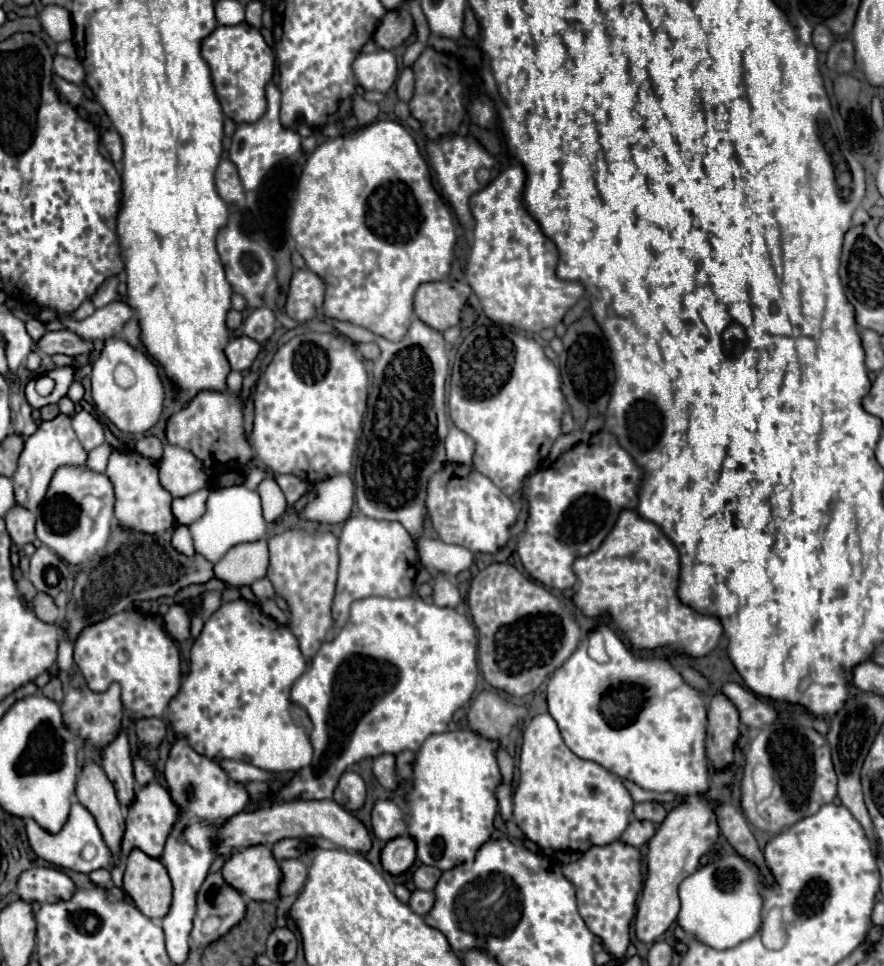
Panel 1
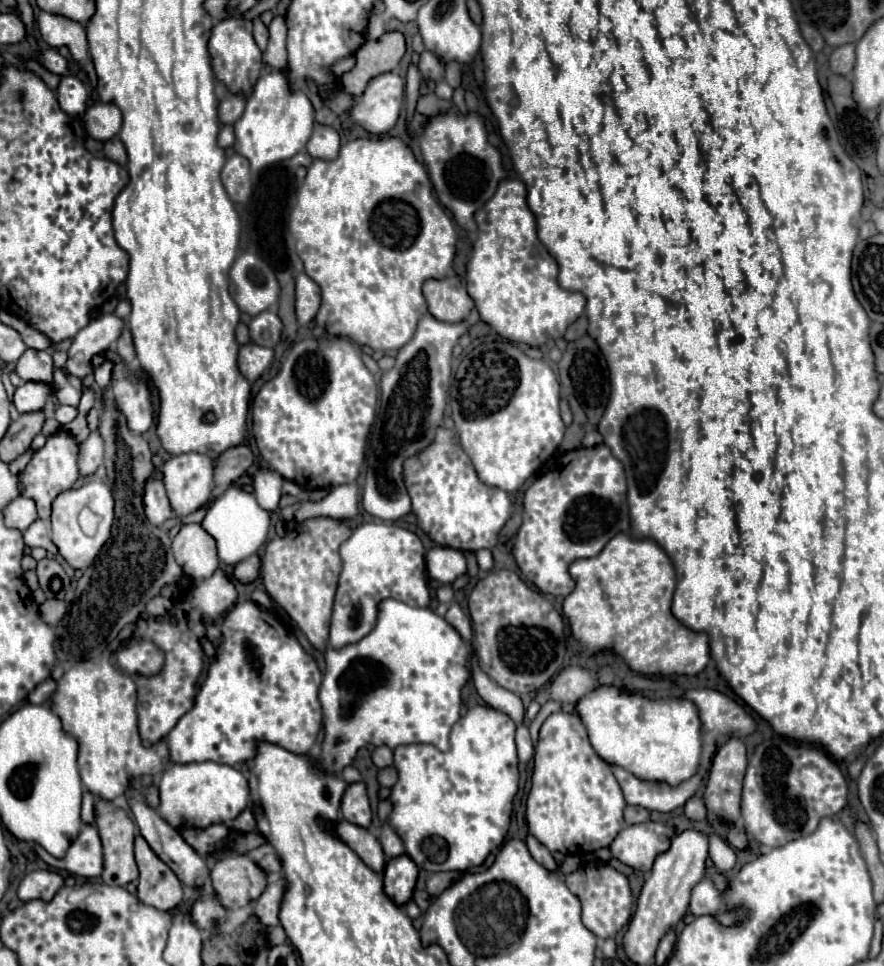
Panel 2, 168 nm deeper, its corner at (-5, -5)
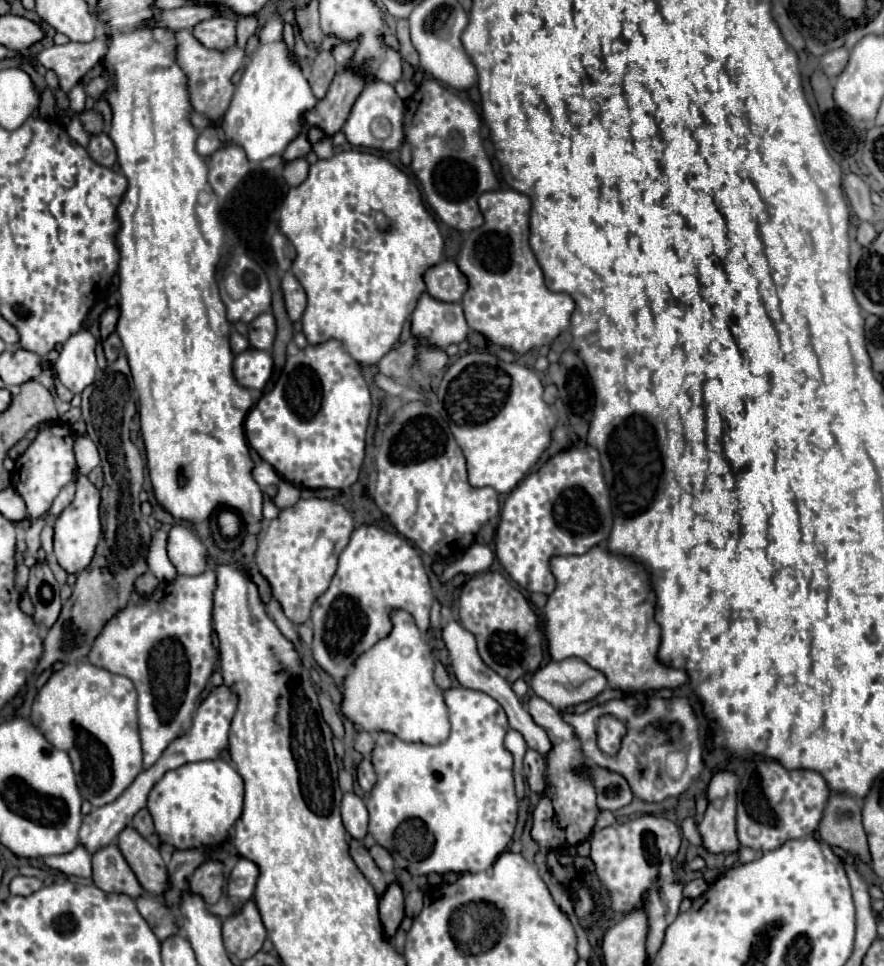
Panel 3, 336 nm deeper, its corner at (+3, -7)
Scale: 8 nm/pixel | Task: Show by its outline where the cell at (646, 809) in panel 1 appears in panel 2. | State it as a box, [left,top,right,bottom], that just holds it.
[625,805,649,825]

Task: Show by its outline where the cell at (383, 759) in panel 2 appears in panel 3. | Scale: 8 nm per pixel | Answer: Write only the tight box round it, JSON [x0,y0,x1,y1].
[355,731,375,755]

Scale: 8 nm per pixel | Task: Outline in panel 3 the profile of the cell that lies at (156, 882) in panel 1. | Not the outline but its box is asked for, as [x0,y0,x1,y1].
[117,827,169,895]

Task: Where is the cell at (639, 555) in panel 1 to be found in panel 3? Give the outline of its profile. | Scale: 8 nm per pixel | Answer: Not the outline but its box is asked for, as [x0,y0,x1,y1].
[543,547,687,693]

